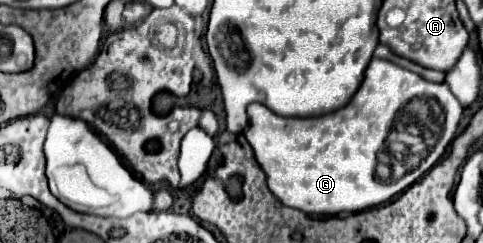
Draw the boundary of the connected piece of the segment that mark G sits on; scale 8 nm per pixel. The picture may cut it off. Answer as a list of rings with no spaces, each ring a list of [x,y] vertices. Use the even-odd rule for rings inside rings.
[[[372,58],[358,94],[354,94],[354,98],[344,108],[314,118],[282,118],[268,110],[264,104],[254,102],[248,106],[248,128],[245,128],[243,134],[248,142],[252,142],[256,160],[266,172],[268,188],[284,206],[302,210],[306,214],[352,214],[388,202],[410,184],[414,184],[422,174],[426,174],[440,161],[446,146],[452,142],[460,116],[462,106],[446,84],[428,82],[388,60]],[[422,96],[440,102],[438,106],[444,108],[442,114],[445,113],[445,121],[440,126],[440,132],[436,132],[436,140],[434,134],[430,134],[430,144],[424,146],[424,158],[428,154],[430,156],[426,160],[418,158],[418,162],[412,162],[412,166],[408,166],[408,172],[412,170],[410,174],[404,172],[398,178],[386,180],[376,172],[378,154],[380,150],[386,150],[384,140],[388,132],[392,132],[396,114],[408,102]],[[438,142],[440,150],[436,150]],[[376,180],[386,184],[378,184]]]

